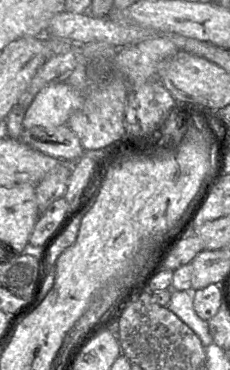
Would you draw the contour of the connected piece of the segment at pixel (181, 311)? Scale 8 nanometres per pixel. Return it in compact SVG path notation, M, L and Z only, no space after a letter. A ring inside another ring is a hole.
M172 290L167 308L192 329L203 346L207 347L213 343L213 339L209 332L208 321L201 319L193 308L193 292Z

